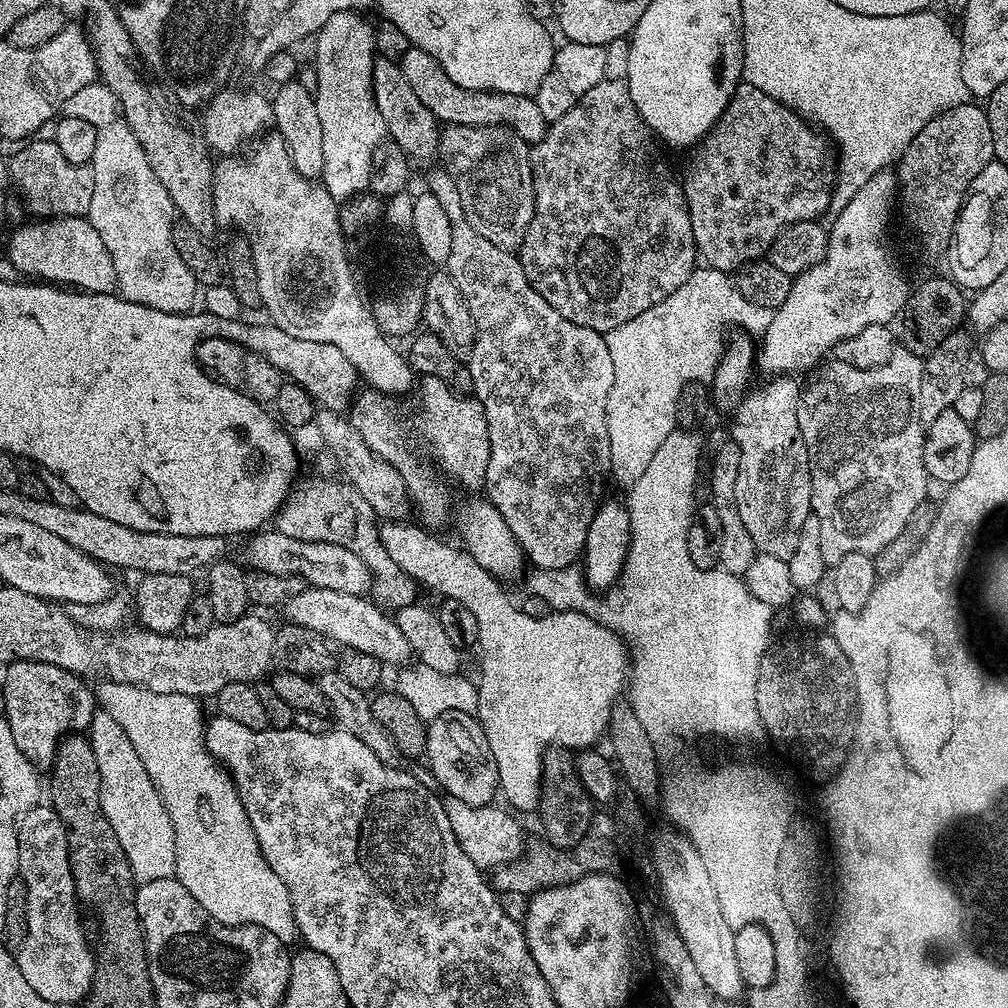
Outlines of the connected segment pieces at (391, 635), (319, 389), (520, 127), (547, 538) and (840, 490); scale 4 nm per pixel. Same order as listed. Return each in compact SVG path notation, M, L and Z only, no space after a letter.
M305 586L301 592L292 593L284 601L282 611L283 619L287 623L306 626L306 630L322 634L333 645L344 644L340 646L362 654L370 654L385 666L403 665L413 655L412 648L406 642L406 634L402 634L395 619L385 609L364 596L346 594L342 590Z
M207 314L207 323L203 325L198 338L199 342L208 338L226 338L235 344L242 345L251 355L266 358L268 362L283 372L293 383L303 386L303 389L322 408L343 413L354 398L359 376L350 360L342 350L332 343L307 341L291 337L286 331L271 322L250 324L245 319L223 319Z
M409 47L406 54L398 61L402 74L406 74L406 82L410 82L414 94L422 101L426 110L433 112L437 121L444 124L465 124L466 126L486 126L487 124L501 124L519 134L524 143L531 146L548 131L549 121L542 118L535 99L532 96L518 94L501 94L500 92L471 92L454 82L438 66L438 62L426 50Z
M437 170L437 172L430 173L426 188L427 191L434 194L434 198L442 206L442 210L446 210L446 218L450 218L450 254L448 255L446 271L462 294L476 331L472 353L468 355L466 363L473 378L473 393L478 403L484 407L486 426L490 432L490 462L486 466L486 478L484 479L486 498L498 510L498 514L502 516L506 526L510 528L510 534L519 542L527 563L532 564L533 569L571 568L581 559L588 527L594 518L596 509L602 503L602 497L605 495L605 493L603 494L604 483L609 483L612 471L610 466L610 434L606 430L606 402L610 398L610 390L614 386L614 362L610 362L608 341L601 333L590 330L586 326L571 324L569 320L562 318L562 314L558 314L558 310L554 310L554 306L550 306L550 302L546 302L546 298L542 298L542 294L538 294L538 290L534 290L530 286L519 259L512 252L502 250L498 246L494 246L494 242L482 238L482 234L478 234L478 230L474 230L474 226L470 226L470 222L466 222L466 214L462 214L462 198L458 198L458 186L454 186L454 182L448 177L447 172Z
M900 346L893 351L892 357L882 366L859 368L832 358L807 373L806 379L808 381L803 381L800 389L798 430L802 434L802 442L806 446L806 454L808 455L808 469L810 470L810 482L812 483L812 515L818 522L820 545L825 561L835 562L841 560L846 554L854 554L855 552L873 557L876 552L882 550L884 546L901 533L902 526L905 525L910 514L914 513L914 508L929 499L928 487L930 487L930 481L926 466L922 462L926 425L919 418L918 408L918 394L922 381L923 366L924 361L921 357Z

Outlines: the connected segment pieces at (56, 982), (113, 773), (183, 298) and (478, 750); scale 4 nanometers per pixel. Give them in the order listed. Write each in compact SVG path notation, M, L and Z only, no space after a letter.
M37 802L30 811L20 817L16 825L18 838L18 876L26 882L28 906L26 923L28 933L19 948L15 949L16 965L22 970L22 978L30 982L30 990L58 1006L87 1001L88 991L92 989L92 979L96 973L96 953L94 944L88 941L88 932L84 929L84 920L80 917L82 905L76 894L74 878L70 870L66 830L62 818L47 803Z
M100 710L92 719L90 739L98 758L102 810L118 842L122 842L133 880L143 882L175 876L174 826L170 822L170 814L158 790L154 790L154 782L150 782L150 774L146 774L146 766L142 766L142 758L138 758L130 738L126 738L126 730L122 730L110 714Z
M123 119L98 128L97 145L94 146L94 158L90 167L94 174L94 191L86 218L92 223L94 230L98 230L98 238L102 238L102 246L106 246L114 262L119 295L130 302L150 306L154 310L191 313L192 303L195 300L197 303L198 300L198 285L194 274L186 270L186 262L178 258L178 250L174 250L172 225L178 220L176 207L174 202L170 202L170 194L166 194L166 186L162 186L162 182L155 177L154 170L146 159L145 151Z
M449 714L427 721L428 737L424 747L428 760L426 768L432 773L433 781L437 785L440 783L447 795L458 798L458 802L486 806L497 799L500 779L494 754L490 754L490 746L479 719L468 715Z

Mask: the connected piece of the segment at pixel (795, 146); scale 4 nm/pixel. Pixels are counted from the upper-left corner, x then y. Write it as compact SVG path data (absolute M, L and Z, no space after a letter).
M747 82L736 85L736 93L732 95L726 108L722 110L718 122L704 135L704 139L695 149L695 152L697 151L696 157L692 160L692 169L688 172L688 181L683 181L682 184L684 202L688 206L688 213L690 214L690 226L694 234L696 251L699 259L707 267L717 268L729 274L735 273L744 265L761 259L767 253L768 247L780 237L780 233L788 225L823 217L823 212L833 203L828 194L828 148L824 148L824 144L820 144L820 140L816 140L816 136L812 136L812 132L808 132L810 127L810 125L802 122L800 113L793 112L782 101L770 98L770 94L762 94L762 90L758 90L758 86Z

